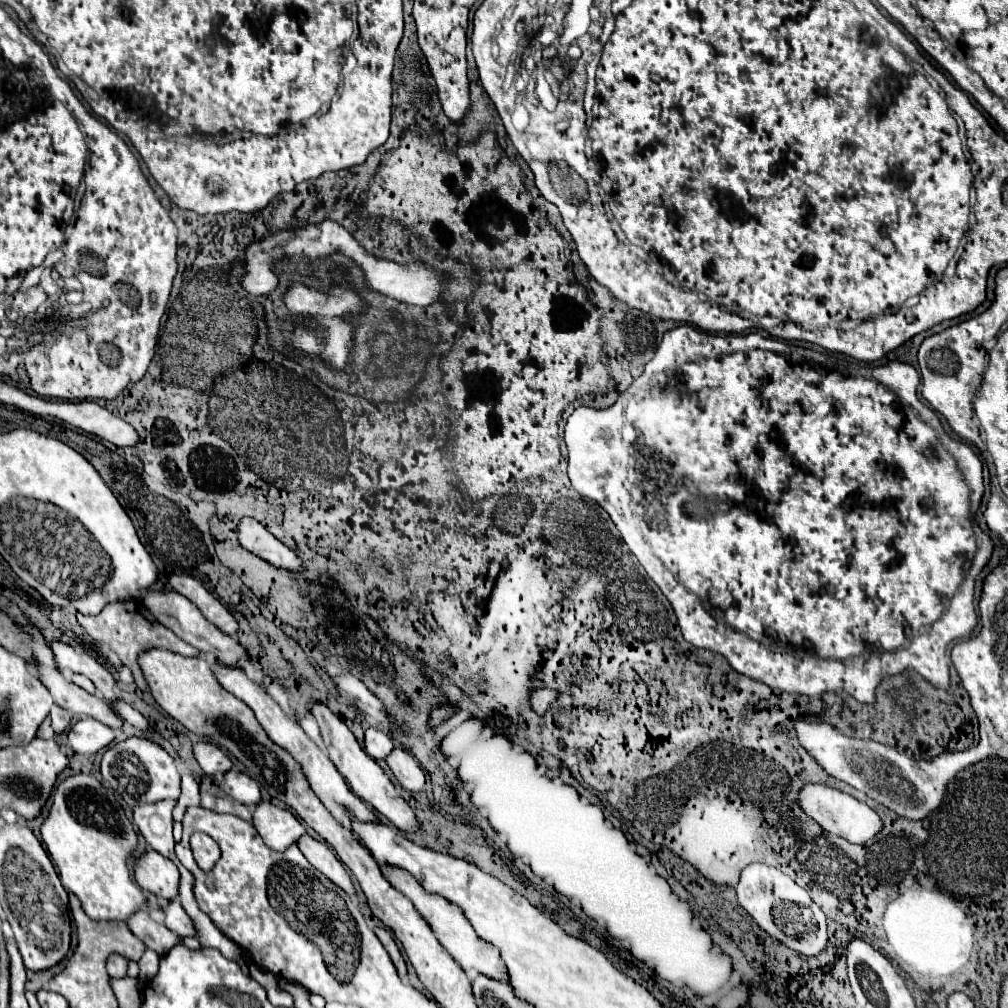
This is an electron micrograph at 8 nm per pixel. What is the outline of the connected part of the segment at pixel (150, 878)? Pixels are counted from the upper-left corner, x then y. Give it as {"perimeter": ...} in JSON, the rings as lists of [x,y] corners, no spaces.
{"perimeter":[[[146,849],[136,859],[134,875],[136,875],[136,883],[142,889],[162,895],[164,899],[176,899],[178,879],[180,879],[178,867],[164,855],[158,855],[158,851]]]}

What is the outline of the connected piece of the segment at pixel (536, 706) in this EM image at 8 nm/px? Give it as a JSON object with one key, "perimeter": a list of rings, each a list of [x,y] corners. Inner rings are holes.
{"perimeter":[[[534,689],[534,691],[530,691],[530,705],[538,715],[544,715],[550,709],[550,705],[554,703],[554,699],[556,699],[556,693],[550,691],[550,689]]]}

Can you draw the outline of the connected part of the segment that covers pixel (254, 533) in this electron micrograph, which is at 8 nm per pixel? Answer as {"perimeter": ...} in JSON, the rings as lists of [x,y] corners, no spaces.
{"perimeter":[[[242,517],[240,523],[236,525],[236,533],[238,533],[240,545],[246,547],[248,551],[252,551],[254,555],[274,563],[276,567],[284,567],[284,569],[290,569],[290,571],[296,571],[296,573],[304,571],[302,561],[296,557],[296,553],[292,553],[286,545],[282,545],[256,519]]]}

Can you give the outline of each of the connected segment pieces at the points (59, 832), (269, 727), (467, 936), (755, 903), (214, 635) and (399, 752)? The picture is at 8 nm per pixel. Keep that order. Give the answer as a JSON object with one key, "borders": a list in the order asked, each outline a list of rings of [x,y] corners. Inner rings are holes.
{"borders":[[[[70,775],[54,787],[52,797],[54,801],[40,833],[62,885],[82,901],[82,909],[92,919],[126,921],[146,903],[146,897],[130,879],[128,859],[138,839],[116,793],[92,775]]],[[[242,669],[216,671],[216,677],[218,677],[218,683],[220,683],[226,691],[234,693],[238,699],[242,699],[242,701],[254,711],[258,723],[264,727],[264,731],[268,733],[268,737],[270,737],[276,745],[280,745],[282,749],[290,751],[290,755],[294,757],[294,761],[302,767],[302,773],[304,773],[306,781],[310,783],[310,789],[312,789],[312,791],[316,793],[316,797],[324,803],[324,807],[334,815],[334,819],[336,819],[338,823],[342,823],[342,827],[346,827],[346,829],[352,831],[352,827],[350,827],[350,813],[352,813],[360,823],[370,823],[370,819],[374,819],[374,821],[378,823],[378,817],[374,815],[374,811],[368,809],[368,807],[364,805],[364,801],[358,799],[358,797],[350,791],[348,783],[342,779],[342,775],[340,775],[340,771],[334,767],[334,763],[330,763],[328,755],[322,753],[322,751],[318,749],[318,745],[316,745],[298,725],[294,725],[294,723],[284,715],[284,711],[280,709],[280,705],[278,705],[264,689],[260,689],[258,685],[254,685],[254,683],[246,677],[246,673],[244,673]]],[[[380,867],[380,871],[394,889],[402,891],[402,895],[406,895],[414,903],[416,911],[432,927],[440,945],[464,969],[476,969],[496,981],[506,981],[506,983],[510,981],[510,979],[506,979],[506,965],[502,963],[502,955],[500,955],[498,947],[490,947],[490,943],[482,943],[482,939],[478,939],[478,935],[474,935],[474,927],[470,927],[470,921],[466,919],[466,915],[462,915],[462,907],[454,907],[454,903],[448,903],[448,899],[442,899],[442,895],[428,895],[428,891],[422,891],[422,885],[418,883],[418,879],[414,879],[414,875],[406,875],[406,871],[398,871],[398,867]]],[[[750,863],[742,873],[736,885],[738,903],[754,917],[754,921],[780,943],[790,949],[810,957],[824,951],[828,935],[826,935],[826,915],[822,909],[810,899],[810,895],[796,885],[786,873],[776,867]]],[[[148,591],[142,599],[142,605],[156,617],[158,623],[162,623],[164,627],[168,627],[170,631],[174,631],[182,641],[190,643],[192,647],[196,647],[202,655],[214,655],[218,663],[226,663],[226,667],[242,667],[240,661],[248,661],[250,655],[248,651],[242,647],[242,643],[234,637],[230,637],[228,633],[220,631],[218,627],[214,627],[208,619],[204,619],[204,615],[200,613],[200,609],[186,599],[184,595],[176,593],[176,591]]],[[[396,747],[388,757],[386,757],[388,767],[392,769],[394,777],[406,791],[420,791],[426,783],[426,775],[418,761],[402,747]]]]}

